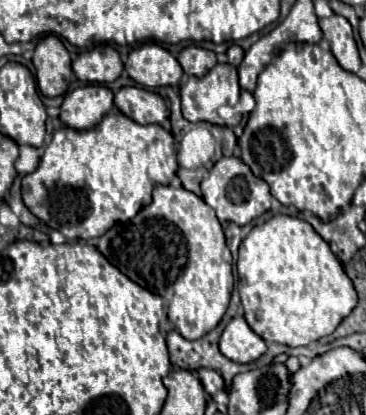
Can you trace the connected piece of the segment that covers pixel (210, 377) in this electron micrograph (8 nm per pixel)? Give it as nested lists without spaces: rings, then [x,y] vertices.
[[[200,368],[200,370],[198,370],[198,376],[200,376],[200,382],[202,382],[202,386],[206,388],[208,394],[216,394],[218,390],[224,388],[224,378],[222,378],[216,370]]]

